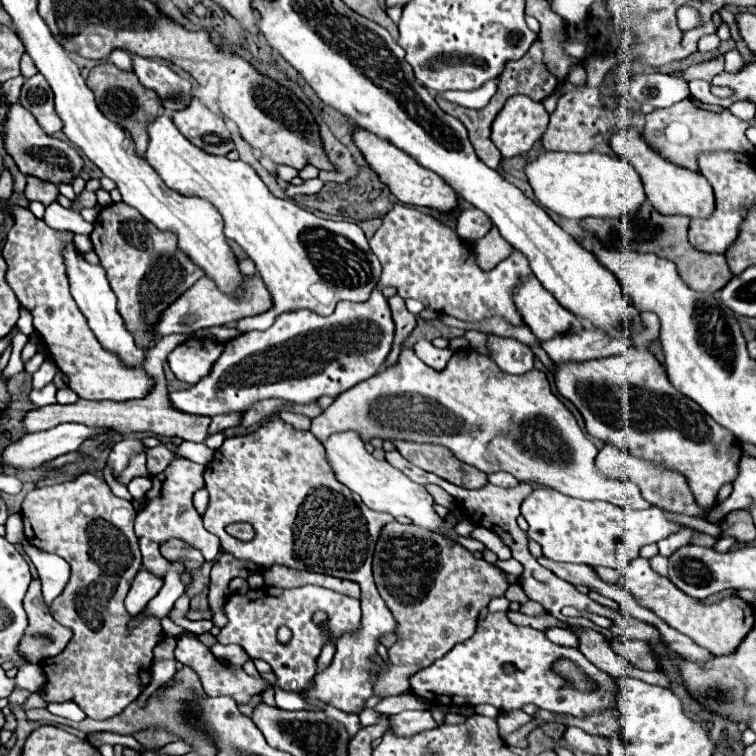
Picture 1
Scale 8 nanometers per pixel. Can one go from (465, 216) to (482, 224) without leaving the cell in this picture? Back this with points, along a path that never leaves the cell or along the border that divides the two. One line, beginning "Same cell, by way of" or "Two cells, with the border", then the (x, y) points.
Same cell, by way of (472, 227)

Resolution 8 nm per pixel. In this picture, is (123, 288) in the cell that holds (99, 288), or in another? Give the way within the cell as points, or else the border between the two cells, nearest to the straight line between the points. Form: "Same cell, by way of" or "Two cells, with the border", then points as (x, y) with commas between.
Two cells, with the border (101, 265), (106, 271), (108, 282), (116, 295), (118, 312), (122, 315), (126, 328), (134, 335), (136, 344), (145, 349)

